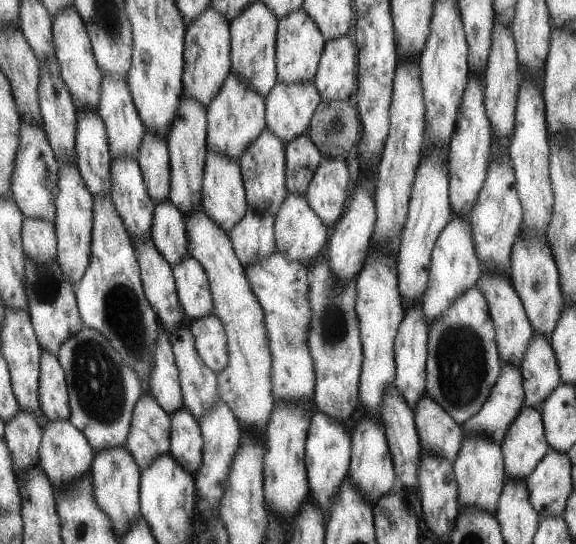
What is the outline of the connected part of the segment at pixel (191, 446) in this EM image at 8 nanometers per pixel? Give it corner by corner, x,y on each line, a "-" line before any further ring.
183,406
168,417
170,456
193,476
199,469
203,453
203,439
198,421

